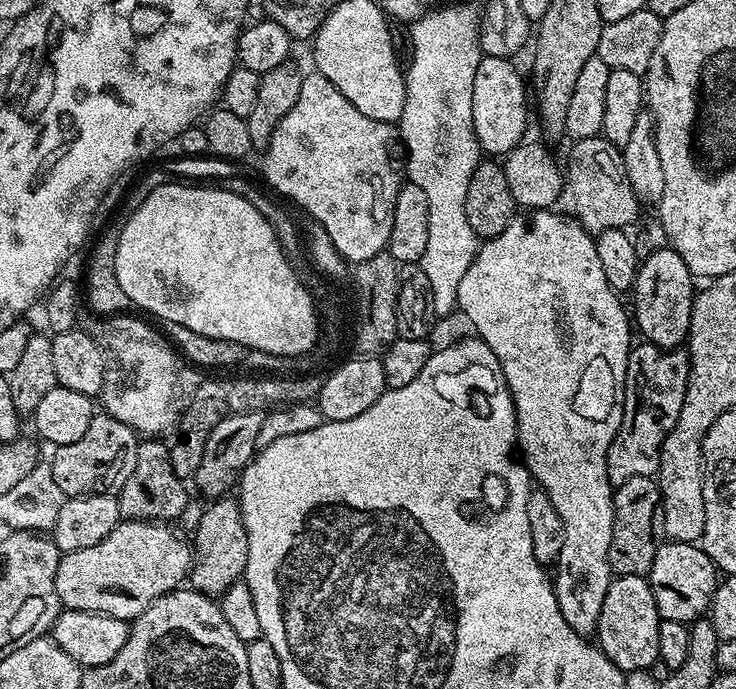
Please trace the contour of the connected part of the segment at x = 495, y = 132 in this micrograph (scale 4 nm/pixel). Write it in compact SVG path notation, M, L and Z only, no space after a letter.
M481 55L480 61L478 62L478 70L474 73L474 134L478 138L480 143L481 153L487 154L492 158L503 158L508 155L508 153L514 151L519 144L525 139L524 131L528 128L528 108L530 112L530 92L526 87L526 76L519 72L518 69L512 65L513 61L507 56L486 56Z

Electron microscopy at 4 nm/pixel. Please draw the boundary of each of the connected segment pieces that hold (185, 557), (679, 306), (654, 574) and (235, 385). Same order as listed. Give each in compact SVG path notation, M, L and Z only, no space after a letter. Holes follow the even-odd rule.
M125 520L87 550L61 555L56 589L64 608L97 612L129 622L136 619L159 596L174 592L189 579L193 545L171 523L155 520Z
M671 246L656 248L640 261L636 281L632 283L630 299L634 309L634 324L645 341L659 348L679 348L687 341L690 314L694 299L692 271ZM636 307L636 312L635 308Z
M664 542L661 543L658 554L654 554L654 566L650 566L646 579L652 587L654 606L658 606L660 619L691 625L712 607L712 595L716 593L718 583L718 569L699 543Z
M318 374L276 377L238 376L234 380L205 379L201 381L190 406L181 416L180 426L183 431L204 432L213 428L222 418L232 417L234 414L263 413L290 403L307 403L319 397L322 384L323 377Z

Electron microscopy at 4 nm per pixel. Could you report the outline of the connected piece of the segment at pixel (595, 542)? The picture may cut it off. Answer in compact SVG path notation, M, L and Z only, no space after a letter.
M528 210L516 215L510 222L510 226L502 230L502 234L498 234L492 240L483 241L477 247L476 257L470 270L466 270L466 274L462 274L462 282L458 282L456 302L459 311L461 313L464 311L465 318L472 323L472 328L476 331L473 333L483 340L486 346L490 346L490 350L494 350L494 358L498 358L502 366L502 374L508 383L516 411L516 442L519 459L527 468L529 477L548 495L550 502L554 502L558 514L562 514L566 538L558 557L558 563L555 565L555 568L557 567L556 576L554 572L558 610L562 610L562 618L566 626L570 626L570 630L588 638L595 633L598 626L598 614L602 614L602 602L606 598L606 590L614 579L614 573L608 561L610 538L614 530L614 502L612 501L614 485L606 474L606 458L620 429L624 413L624 383L628 369L628 356L634 347L634 339L632 340L634 328L630 323L629 309L626 304L626 309L624 309L624 304L620 301L623 299L612 289L610 282L606 282L606 274L602 270L602 261L598 258L593 233L587 232L579 220L571 215L568 216L559 216L556 210Z

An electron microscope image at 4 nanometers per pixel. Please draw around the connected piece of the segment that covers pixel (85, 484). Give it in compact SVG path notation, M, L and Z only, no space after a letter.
M107 414L93 415L86 434L78 438L78 442L59 445L50 456L54 479L59 489L67 497L97 496L106 494L116 496L126 486L126 478L134 474L136 465L137 433L132 431L126 422L118 422L118 418Z

